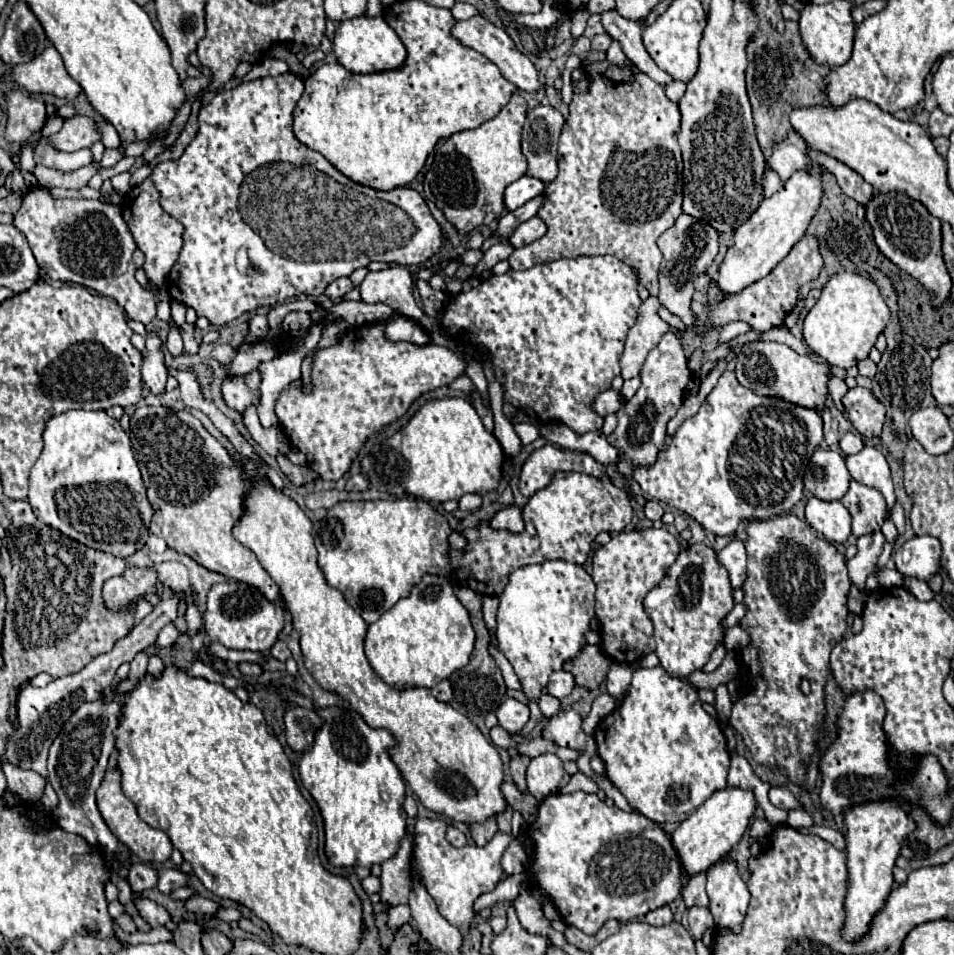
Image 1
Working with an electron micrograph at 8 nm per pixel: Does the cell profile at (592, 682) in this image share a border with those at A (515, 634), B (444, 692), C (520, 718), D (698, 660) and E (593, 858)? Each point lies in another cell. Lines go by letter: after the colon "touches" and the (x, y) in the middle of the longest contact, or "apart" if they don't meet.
A: touches (574, 656)
B: apart
C: apart
D: apart
E: apart

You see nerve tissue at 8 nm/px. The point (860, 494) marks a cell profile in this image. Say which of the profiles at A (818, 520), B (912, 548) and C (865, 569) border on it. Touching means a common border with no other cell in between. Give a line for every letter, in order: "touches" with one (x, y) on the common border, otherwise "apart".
A: touches (850, 515)
B: apart
C: touches (869, 533)

